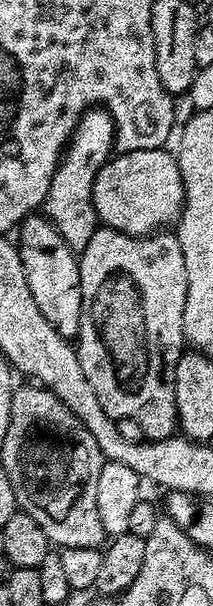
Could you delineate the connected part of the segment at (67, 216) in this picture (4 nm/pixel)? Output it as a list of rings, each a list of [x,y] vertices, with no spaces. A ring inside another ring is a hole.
[[[93,107],[80,116],[72,140],[68,142],[54,171],[54,179],[50,179],[50,191],[46,191],[46,199],[42,206],[43,216],[56,228],[58,235],[66,239],[66,243],[75,254],[81,253],[90,243],[94,231],[98,228],[98,218],[92,192],[94,179],[100,168],[109,161],[114,153],[116,124],[112,121],[107,109]]]

